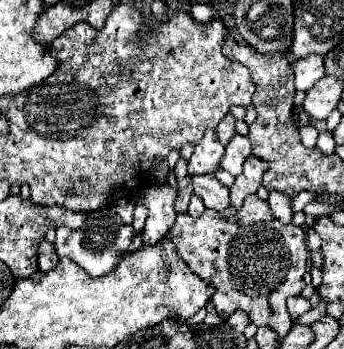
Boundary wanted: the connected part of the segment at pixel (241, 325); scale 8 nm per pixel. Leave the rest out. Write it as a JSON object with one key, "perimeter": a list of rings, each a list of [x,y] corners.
{"perimeter":[[[237,310],[235,314],[231,314],[231,316],[227,318],[227,322],[233,326],[233,330],[235,330],[235,332],[243,332],[243,330],[245,330],[245,326],[247,326],[247,324],[251,324],[249,314],[247,314],[247,312],[241,312],[241,310]]]}

